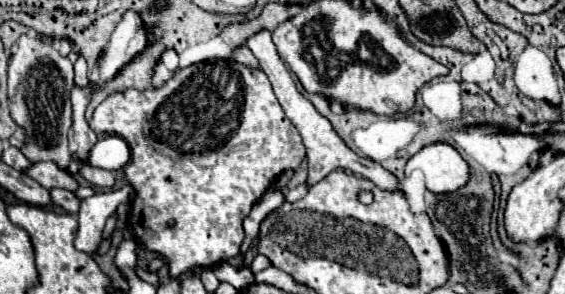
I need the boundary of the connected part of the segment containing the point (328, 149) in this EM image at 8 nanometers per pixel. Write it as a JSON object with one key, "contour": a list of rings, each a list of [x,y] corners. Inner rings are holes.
{"contour":[[[261,31],[261,33],[253,35],[253,37],[247,41],[247,47],[249,47],[249,49],[253,51],[253,55],[259,59],[261,69],[263,69],[263,73],[269,77],[269,81],[271,81],[271,85],[273,85],[273,91],[275,91],[275,95],[277,95],[277,99],[279,99],[279,103],[281,103],[285,115],[291,119],[291,123],[297,127],[297,131],[299,131],[301,137],[303,137],[303,145],[305,145],[305,149],[307,149],[307,161],[309,161],[309,175],[307,175],[307,179],[305,179],[305,185],[307,185],[307,187],[317,185],[327,173],[331,173],[331,171],[335,171],[335,169],[349,169],[349,171],[359,173],[359,175],[363,175],[365,179],[373,181],[373,183],[375,183],[377,187],[381,187],[381,189],[399,191],[399,183],[397,183],[397,179],[395,179],[389,171],[385,171],[379,163],[375,163],[375,161],[371,161],[371,159],[359,157],[357,153],[353,153],[353,151],[341,141],[341,137],[331,129],[331,123],[313,107],[313,103],[307,101],[307,99],[297,91],[295,81],[291,79],[291,75],[289,75],[289,71],[287,71],[287,65],[281,61],[281,57],[279,57],[279,53],[277,53],[277,47],[275,47],[275,43],[273,43],[269,31]]]}

